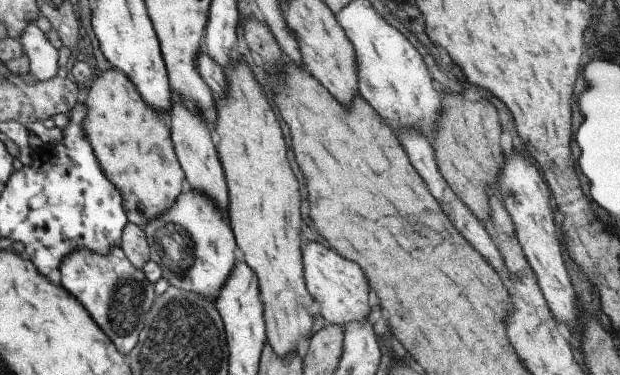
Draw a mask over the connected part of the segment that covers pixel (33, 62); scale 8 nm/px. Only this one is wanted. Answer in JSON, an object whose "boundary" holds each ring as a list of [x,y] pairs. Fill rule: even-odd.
{"boundary":[[[35,21],[27,23],[20,43],[22,51],[29,57],[28,73],[33,73],[33,77],[45,81],[61,73],[58,65],[58,49],[45,38],[45,34]]]}

